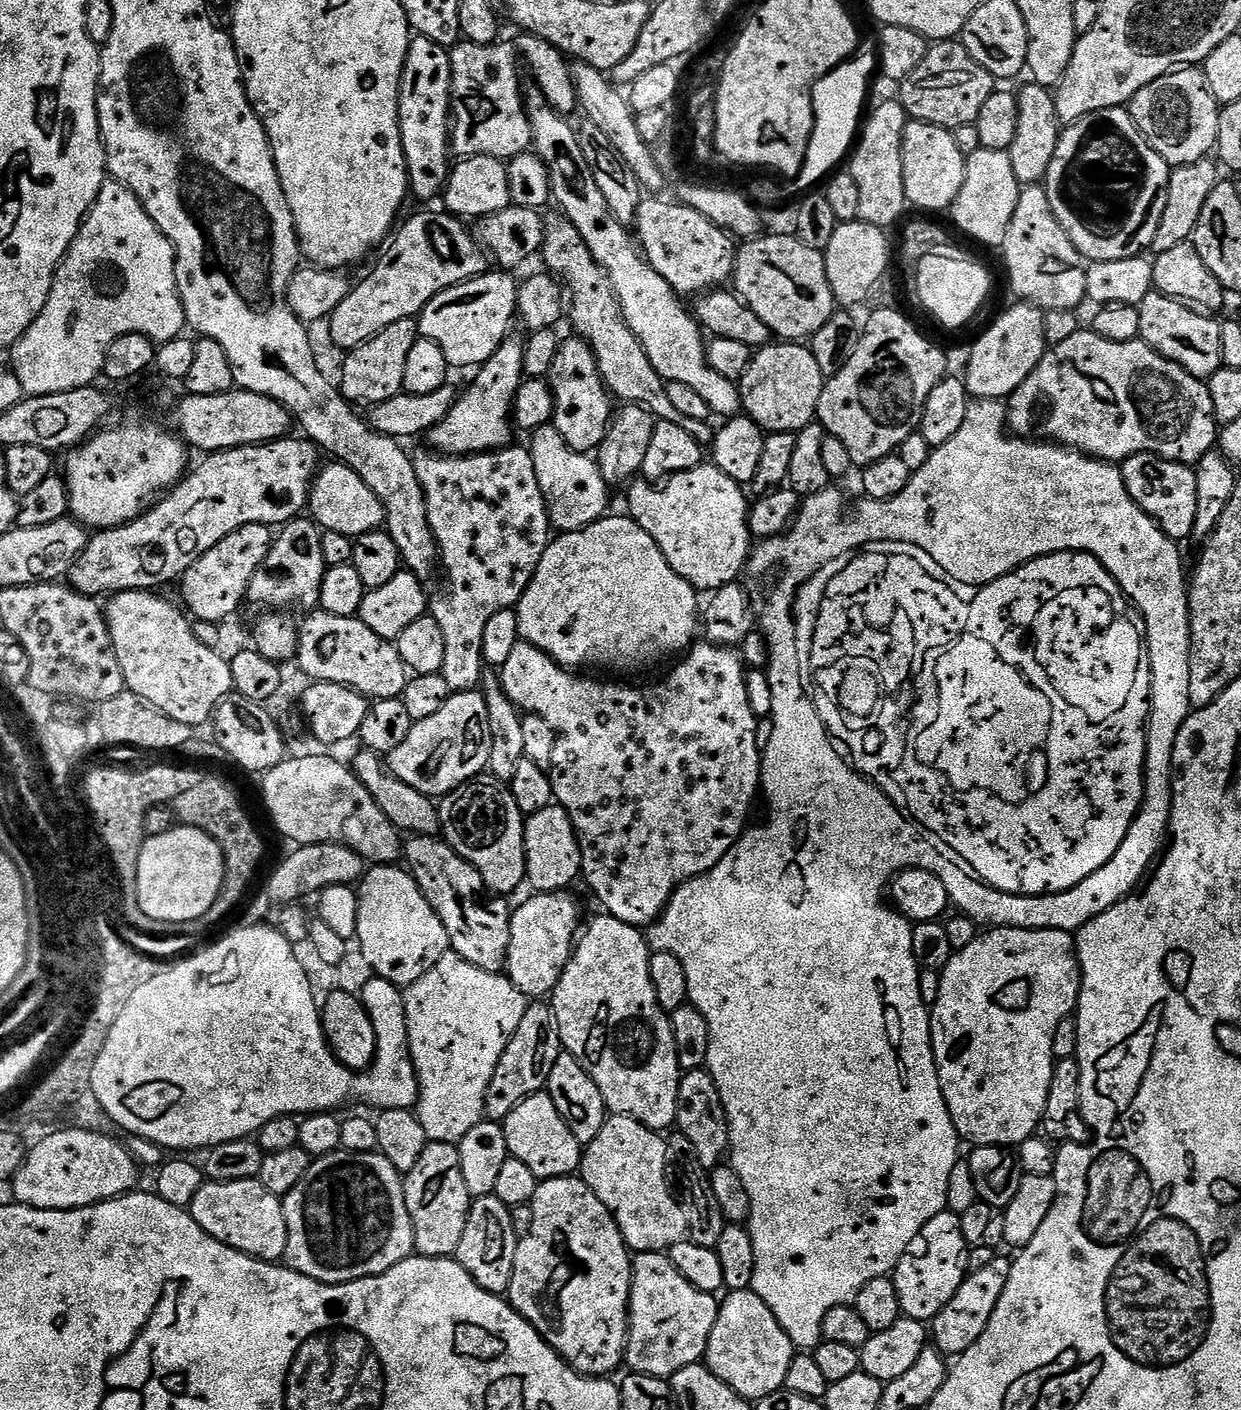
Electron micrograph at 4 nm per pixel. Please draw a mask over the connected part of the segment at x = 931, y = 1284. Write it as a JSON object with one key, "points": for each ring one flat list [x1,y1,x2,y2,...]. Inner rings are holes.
{"points":[[945,1210,930,1218,919,1236,914,1238,912,1247,896,1264,894,1279,901,1313,910,1320,931,1322,948,1305,950,1298,954,1298,958,1286,962,1286,968,1275,969,1251,966,1238,962,1238,957,1213]]}

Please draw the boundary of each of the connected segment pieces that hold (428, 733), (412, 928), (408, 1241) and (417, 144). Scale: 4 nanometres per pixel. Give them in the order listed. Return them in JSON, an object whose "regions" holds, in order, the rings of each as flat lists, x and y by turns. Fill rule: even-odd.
{"regions":[[[479,691,458,692,431,718,417,720,410,730,410,738,398,746,398,750,387,753,389,772,398,777,406,786,414,786,421,794,431,798,443,798,455,788,460,788,469,780,477,779,487,769,490,758,490,717,486,715,486,702]],[[372,866,358,884,358,949,370,962,373,973,386,982,407,986,418,982,450,951,446,926,417,886,411,871,400,866]],[[380,1151,374,1152,331,1152,325,1156,315,1157,306,1170,306,1178,290,1190,288,1196,283,1197,284,1213,286,1214,286,1230,288,1231,288,1241,286,1242,286,1254,284,1260,287,1267,293,1268,295,1272,300,1272,312,1280,317,1280,319,1284,349,1284,362,1278,370,1278,398,1266,398,1262,408,1259,416,1252,414,1242,414,1226,410,1222,410,1210,406,1210,406,1194,404,1193,404,1176,395,1168,390,1166,390,1158,386,1158]],[[416,36,409,43,400,79,400,133,408,163,408,186,413,197,432,200,441,195,450,171,452,75,450,52,430,38]]]}

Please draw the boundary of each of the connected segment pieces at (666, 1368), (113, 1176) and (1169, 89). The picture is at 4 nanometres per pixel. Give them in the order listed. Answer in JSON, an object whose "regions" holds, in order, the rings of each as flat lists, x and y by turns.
{"regions":[[[641,1252,632,1262,632,1293,628,1303,626,1364,642,1376,670,1378,682,1366,699,1364,710,1342,718,1311,717,1297,694,1287,672,1264,671,1255]],[[64,1128,31,1145,24,1165,10,1187,17,1201,31,1208,70,1210,101,1204,115,1196,127,1196,137,1187,138,1165,132,1153,112,1136,88,1128]],[[1196,66,1167,72,1162,78,1142,86,1130,102,1130,111,1138,130,1170,166,1193,164,1205,159,1215,149,1220,110,1221,105,1210,94,1203,71]]]}

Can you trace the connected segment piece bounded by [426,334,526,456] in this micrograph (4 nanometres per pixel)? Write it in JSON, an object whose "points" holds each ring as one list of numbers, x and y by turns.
{"points":[[516,334,509,335,503,340,500,349,495,352,489,360,475,373,472,385,465,392,461,391,456,397,456,405,426,433,429,449,435,450,441,456,476,456,480,452,494,452,497,448,506,448,513,443,512,432,514,433,514,421,512,419,512,407,514,398,518,394,521,384,526,377,524,374,524,340,516,337]]}

